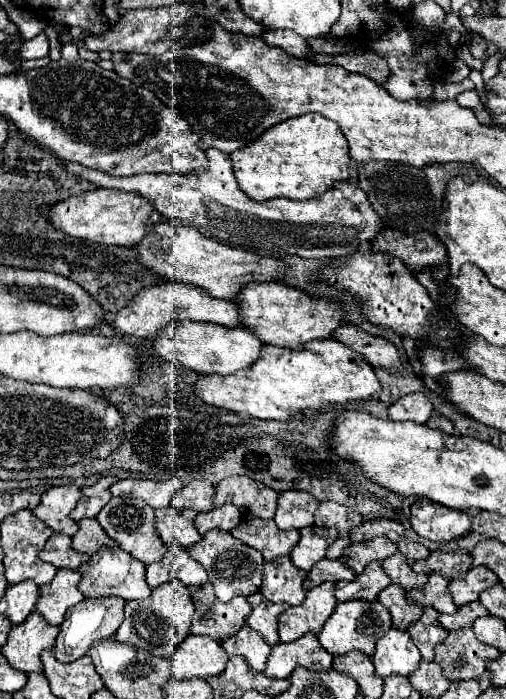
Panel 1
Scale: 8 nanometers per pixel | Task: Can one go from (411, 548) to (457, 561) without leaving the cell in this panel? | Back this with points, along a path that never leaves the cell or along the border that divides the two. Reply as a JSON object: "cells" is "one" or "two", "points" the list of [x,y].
{"cells":"two","points":[[411,565],[414,565],[418,560],[426,559],[431,554],[431,552]]}

